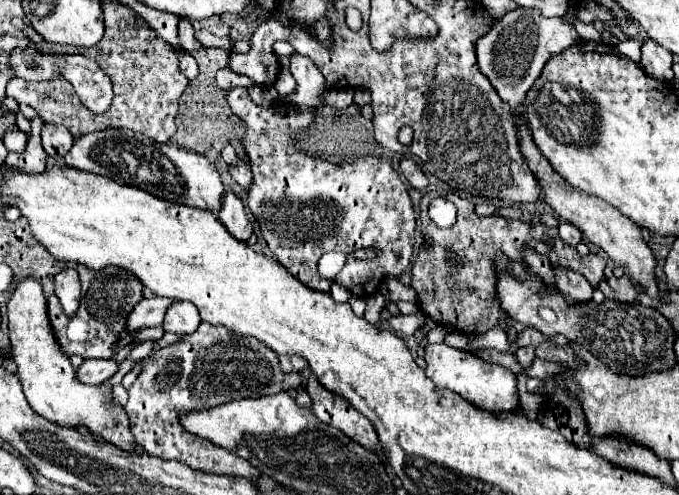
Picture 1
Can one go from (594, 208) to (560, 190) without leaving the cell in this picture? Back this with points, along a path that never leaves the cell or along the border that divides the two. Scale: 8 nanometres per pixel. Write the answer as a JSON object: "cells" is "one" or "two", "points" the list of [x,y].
{"cells":"one","points":[[576,202]]}

